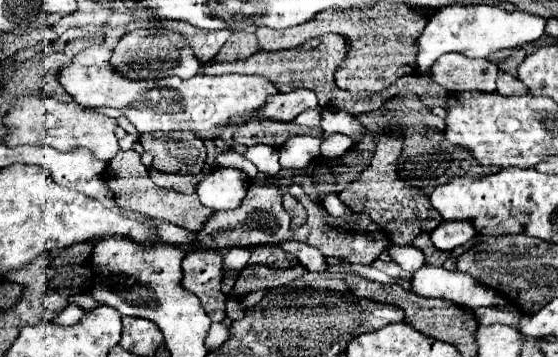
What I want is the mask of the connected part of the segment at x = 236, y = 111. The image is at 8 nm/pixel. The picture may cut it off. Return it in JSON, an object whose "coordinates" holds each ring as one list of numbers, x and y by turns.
{"coordinates":[[104,47,84,49,68,65,60,67,60,83,78,105,120,109,142,135,192,131,212,133,216,139,230,141,238,125,242,125,242,121,232,123,232,119,248,117,254,109,262,109,268,95,278,93,276,87,260,75,194,75,190,79,166,77,156,81,128,81,112,73,110,55,112,51]]}

